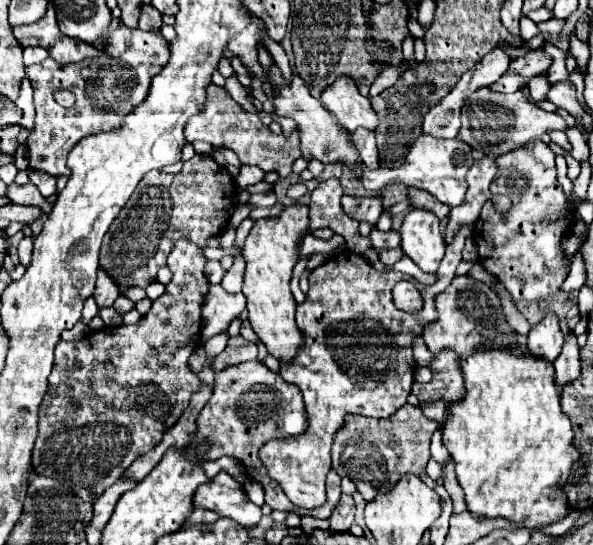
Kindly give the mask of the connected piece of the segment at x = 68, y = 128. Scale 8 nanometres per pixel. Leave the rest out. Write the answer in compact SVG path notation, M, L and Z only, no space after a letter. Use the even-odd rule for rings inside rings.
M120 26L108 34L106 56L98 60L84 60L78 64L58 64L46 58L40 64L28 66L26 74L34 88L36 106L36 126L26 140L30 148L32 170L42 170L52 176L70 176L66 166L66 154L80 142L80 138L108 132L122 124L122 116L138 106L148 94L150 80L162 70L170 58L170 48L158 30L140 30ZM58 90L70 90L76 96L72 108L62 108L52 94Z

